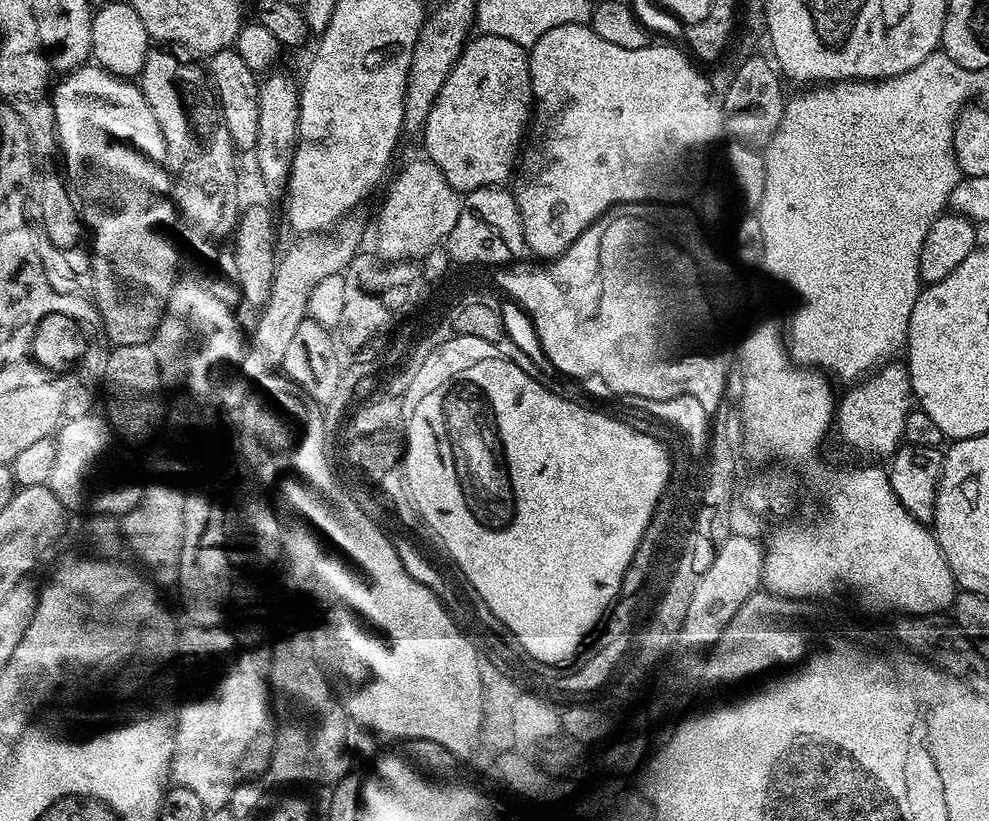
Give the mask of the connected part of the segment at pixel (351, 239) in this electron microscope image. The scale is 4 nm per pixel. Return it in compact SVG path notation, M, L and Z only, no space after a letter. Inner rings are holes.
M345 218L335 228L326 232L314 232L301 235L288 248L288 253L281 255L276 262L276 273L270 298L264 308L259 309L256 329L247 337L246 347L238 361L240 372L249 376L252 382L259 382L270 372L275 372L283 365L286 350L297 332L298 326L308 316L310 294L322 278L338 274L347 268L357 252L361 251L360 239L364 236L364 224L356 218Z

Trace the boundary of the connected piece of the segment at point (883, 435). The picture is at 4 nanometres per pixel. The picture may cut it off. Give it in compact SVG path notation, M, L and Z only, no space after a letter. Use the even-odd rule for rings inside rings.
M884 362L863 377L848 393L838 400L834 417L834 432L844 444L865 452L865 457L890 458L904 440L906 418L914 410L912 383L907 363Z

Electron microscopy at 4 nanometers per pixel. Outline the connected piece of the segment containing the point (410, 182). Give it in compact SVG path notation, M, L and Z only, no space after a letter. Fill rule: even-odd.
M427 158L412 160L396 176L388 197L384 200L384 209L380 212L380 221L376 228L375 251L381 260L419 261L430 250L441 247L447 241L454 222L458 222L461 193L450 186L446 174L434 166Z

